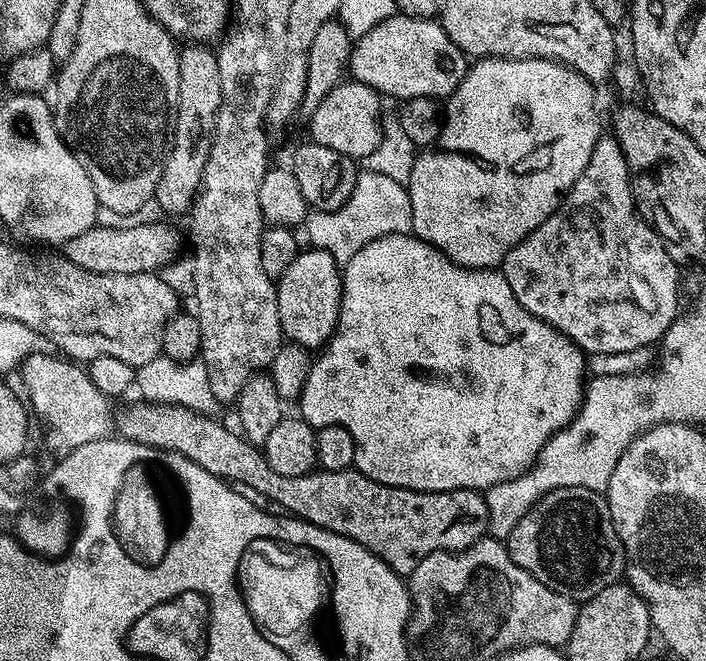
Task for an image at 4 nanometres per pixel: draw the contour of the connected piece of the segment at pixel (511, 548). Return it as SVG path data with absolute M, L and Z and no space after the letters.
M578 486L547 492L522 517L518 526L514 526L506 541L506 547L510 558L514 558L514 562L518 562L522 570L534 574L534 578L538 578L542 586L550 586L550 590L558 594L566 594L577 602L594 598L594 594L606 590L606 586L617 583L626 572L624 547L614 530L607 499L599 492Z

